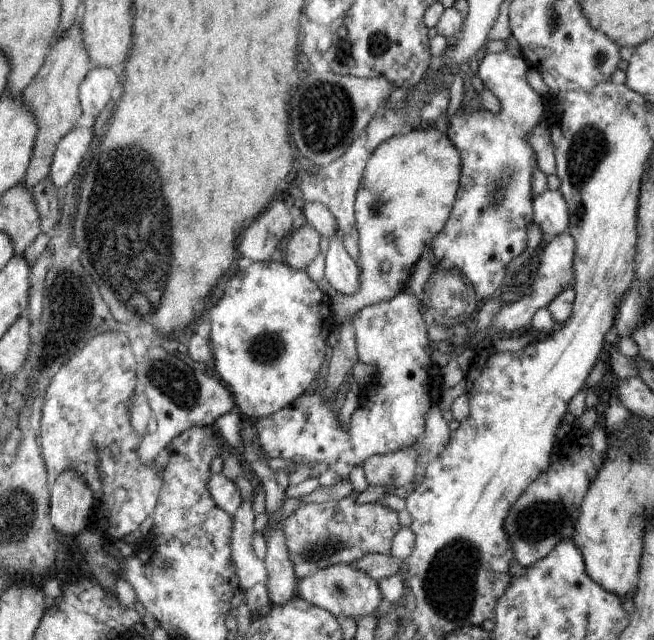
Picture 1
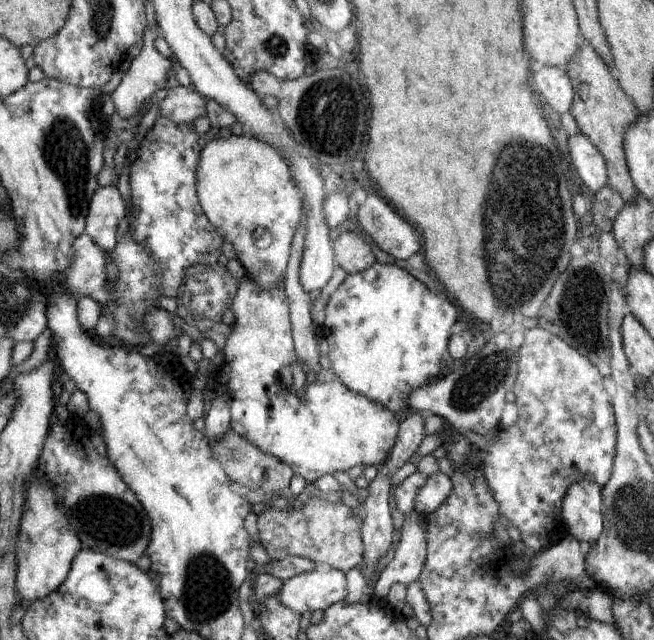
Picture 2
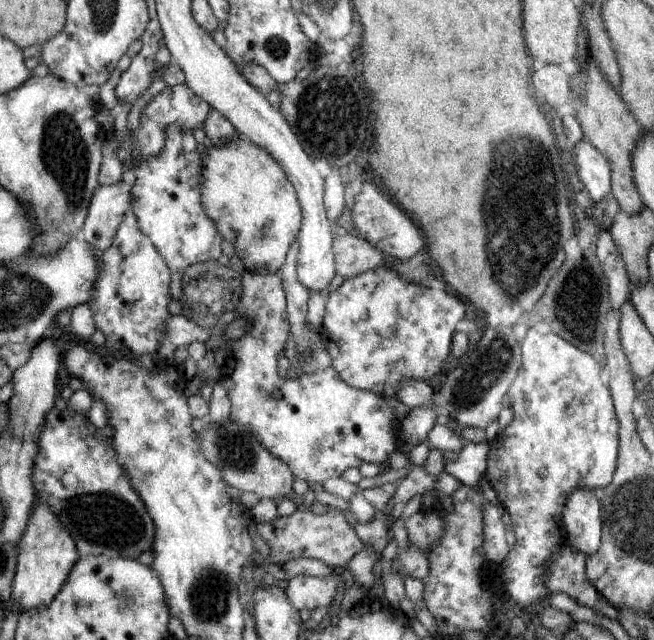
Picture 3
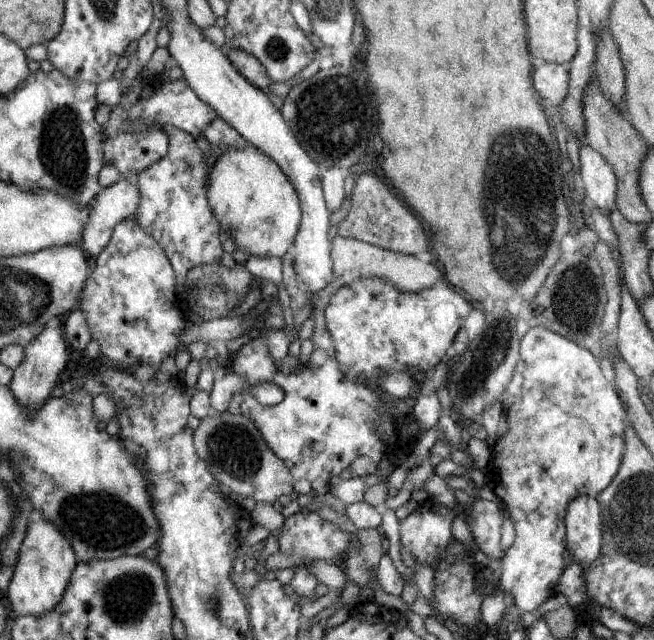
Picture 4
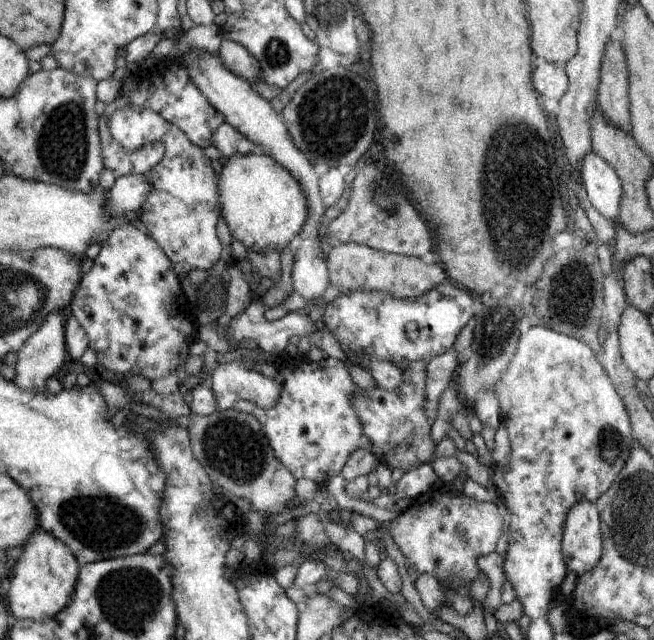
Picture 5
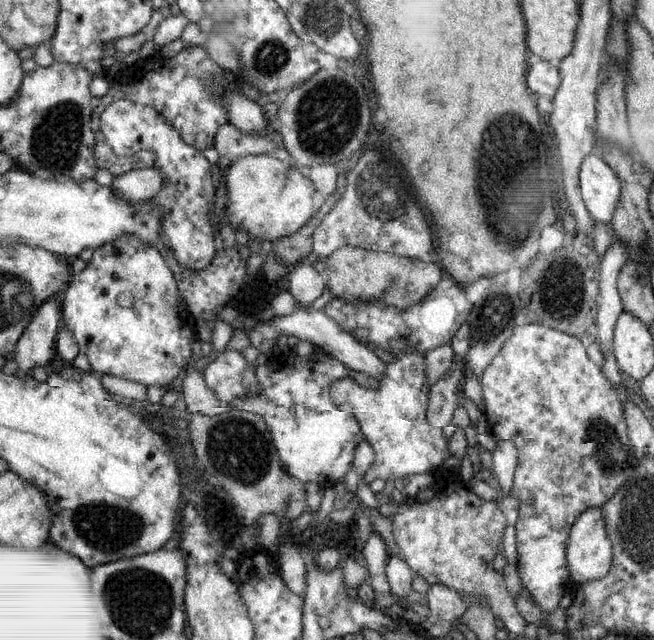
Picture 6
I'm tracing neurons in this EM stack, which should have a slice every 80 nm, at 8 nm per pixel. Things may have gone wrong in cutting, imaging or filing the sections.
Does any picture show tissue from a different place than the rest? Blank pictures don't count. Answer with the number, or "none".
none

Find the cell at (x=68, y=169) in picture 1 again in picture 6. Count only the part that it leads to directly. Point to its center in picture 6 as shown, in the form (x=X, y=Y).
(x=601, y=190)

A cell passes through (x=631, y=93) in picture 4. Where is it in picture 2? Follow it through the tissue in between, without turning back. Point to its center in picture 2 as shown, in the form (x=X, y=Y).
(x=638, y=37)

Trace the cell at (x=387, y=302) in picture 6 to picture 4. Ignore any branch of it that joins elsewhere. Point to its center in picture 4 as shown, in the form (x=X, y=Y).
(x=351, y=260)

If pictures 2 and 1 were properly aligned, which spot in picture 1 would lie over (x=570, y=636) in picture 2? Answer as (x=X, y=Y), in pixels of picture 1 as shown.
(x=83, y=636)

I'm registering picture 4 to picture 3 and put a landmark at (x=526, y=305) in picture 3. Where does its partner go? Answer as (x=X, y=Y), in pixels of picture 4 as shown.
(x=526, y=305)

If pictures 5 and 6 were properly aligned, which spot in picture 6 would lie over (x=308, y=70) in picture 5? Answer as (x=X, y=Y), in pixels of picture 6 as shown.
(x=302, y=69)

